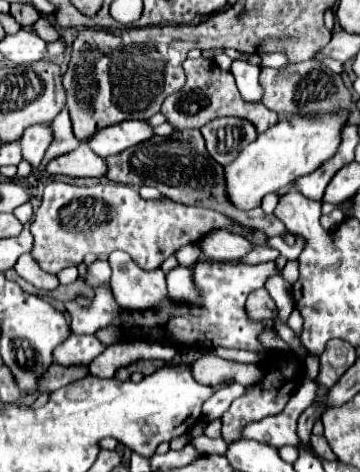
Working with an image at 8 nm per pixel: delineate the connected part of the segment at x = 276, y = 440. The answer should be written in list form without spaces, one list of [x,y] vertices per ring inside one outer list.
[[[304,379],[298,391],[290,397],[282,413],[266,417],[258,423],[248,423],[242,431],[242,439],[254,439],[254,441],[272,445],[276,449],[284,445],[302,447],[296,433],[296,423],[302,411],[314,401],[314,397],[316,397],[316,383],[312,379]]]

